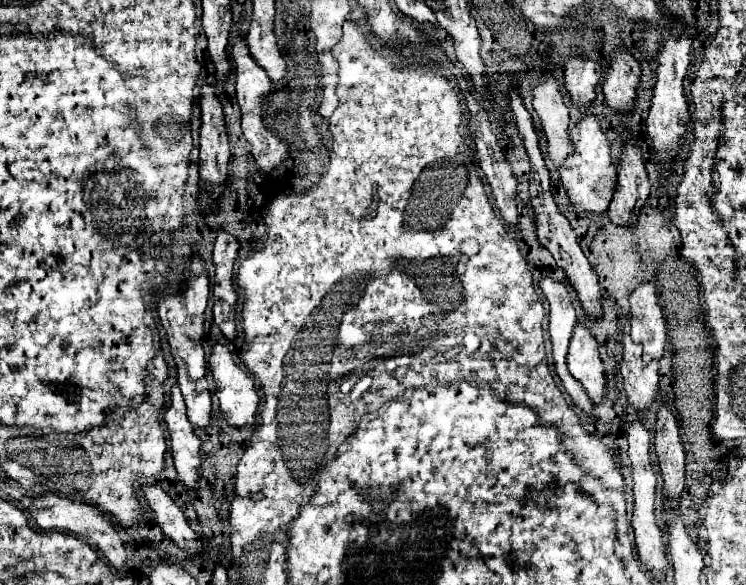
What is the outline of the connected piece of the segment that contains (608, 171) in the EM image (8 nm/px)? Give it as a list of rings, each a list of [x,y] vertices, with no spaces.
[[[584,116],[580,122],[572,124],[570,142],[574,144],[574,152],[562,160],[560,168],[560,180],[570,194],[570,202],[578,212],[606,212],[616,186],[616,166],[610,158],[610,146],[600,128],[600,120],[596,116]]]

